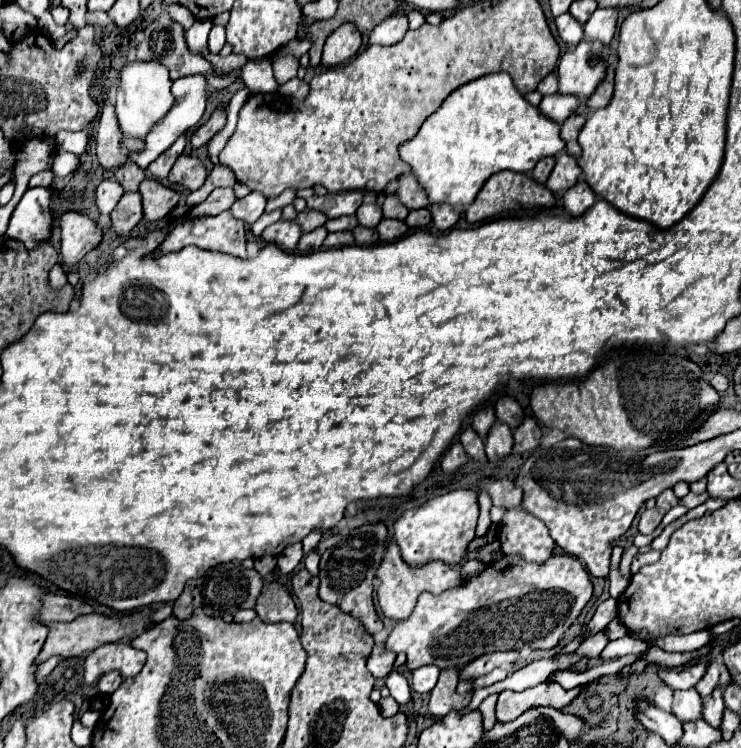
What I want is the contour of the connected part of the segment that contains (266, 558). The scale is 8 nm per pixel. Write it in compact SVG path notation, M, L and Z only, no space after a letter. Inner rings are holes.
M269 554L262 556L254 563L254 568L261 575L267 574L273 571L277 566L277 557L270 556Z

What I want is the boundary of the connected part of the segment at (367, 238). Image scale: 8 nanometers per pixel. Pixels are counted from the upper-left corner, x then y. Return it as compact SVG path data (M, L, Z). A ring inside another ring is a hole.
M356 226L352 230L354 238L356 238L356 244L364 244L364 246L372 246L372 244L378 244L378 232L372 230L372 228L364 228L364 226Z

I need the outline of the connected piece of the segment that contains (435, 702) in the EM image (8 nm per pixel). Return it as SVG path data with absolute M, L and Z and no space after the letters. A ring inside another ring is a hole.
M450 668L450 670L442 670L440 674L440 680L436 684L436 688L430 692L430 704L428 704L428 710L432 716L446 716L446 712L450 708L458 708L460 706L466 706L470 702L470 694L464 694L460 696L456 692L456 684L458 684L458 670L456 668Z

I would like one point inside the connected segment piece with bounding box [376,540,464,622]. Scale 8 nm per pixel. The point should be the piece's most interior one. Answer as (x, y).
(401, 585)

